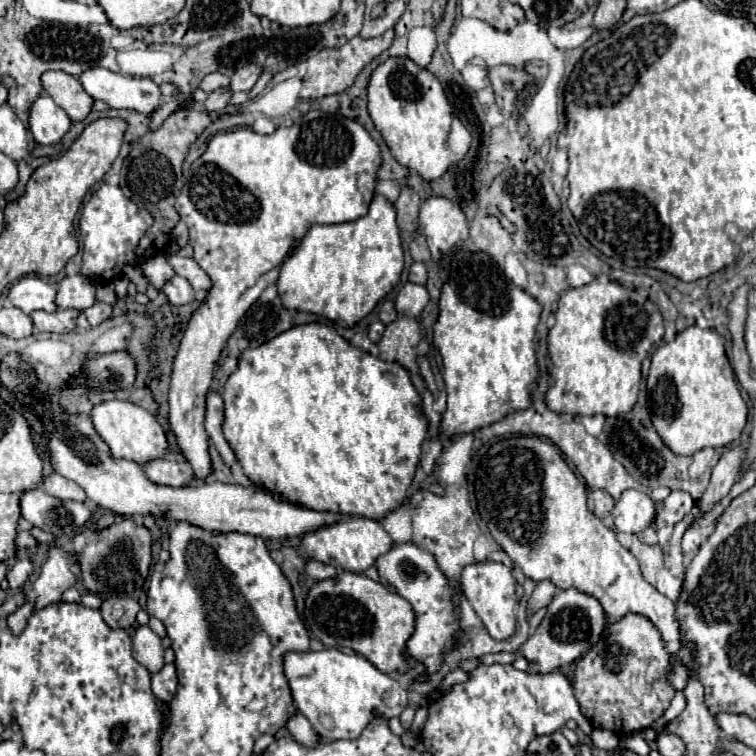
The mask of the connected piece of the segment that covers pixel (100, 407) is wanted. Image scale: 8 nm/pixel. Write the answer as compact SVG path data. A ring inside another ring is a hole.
M108 400L108 402L96 404L92 408L92 424L94 424L94 430L98 432L98 436L108 444L110 454L114 458L132 460L132 462L138 462L140 466L144 466L148 460L160 458L170 450L166 434L164 434L162 426L158 424L156 416L128 400Z

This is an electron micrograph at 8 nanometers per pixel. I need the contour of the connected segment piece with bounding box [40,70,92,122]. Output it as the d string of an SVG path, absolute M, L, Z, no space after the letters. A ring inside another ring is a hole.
M48 70L40 76L44 92L74 120L84 120L92 110L92 98L80 88L80 82L60 70Z

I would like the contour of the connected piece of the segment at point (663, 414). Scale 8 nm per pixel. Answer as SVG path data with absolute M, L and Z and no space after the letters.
M688 326L672 342L662 344L652 356L646 382L652 424L674 454L692 456L702 448L720 448L740 438L748 408L716 330Z

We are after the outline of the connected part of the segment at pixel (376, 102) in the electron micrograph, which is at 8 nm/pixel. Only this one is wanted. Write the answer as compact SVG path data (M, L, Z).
M390 56L386 62L374 68L370 82L368 82L368 112L376 130L382 134L384 142L388 144L396 160L402 166L418 172L424 180L440 178L452 164L462 160L470 148L472 136L464 128L464 124L452 114L452 106L448 98L444 96L444 90L440 82L436 80L436 76L428 72L426 68L414 64L410 58Z

